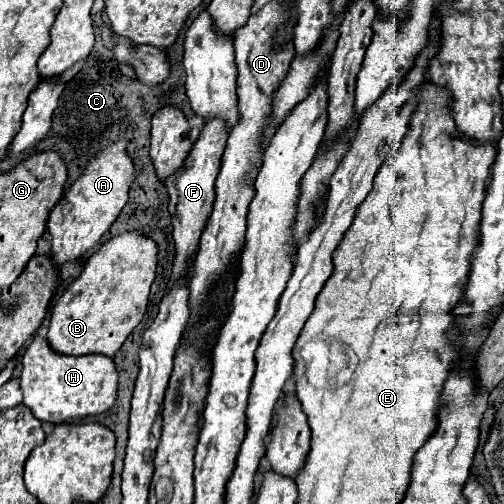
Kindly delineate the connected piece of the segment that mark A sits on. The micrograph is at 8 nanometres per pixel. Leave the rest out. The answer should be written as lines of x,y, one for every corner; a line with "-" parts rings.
112,142
108,148
94,154
84,168
82,176
70,186
70,190
54,206
48,218
48,232
52,242
52,258
56,266
82,258
90,248
98,244
104,232
118,218
120,210
128,202
130,184
134,182
134,164
126,154
126,142

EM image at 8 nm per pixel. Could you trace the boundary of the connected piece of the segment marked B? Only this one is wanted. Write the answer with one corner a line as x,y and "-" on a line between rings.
138,232
102,244
86,262
82,274
52,306
46,336
50,348
66,356
104,354
112,358
146,314
150,286
156,276
156,254
156,242

